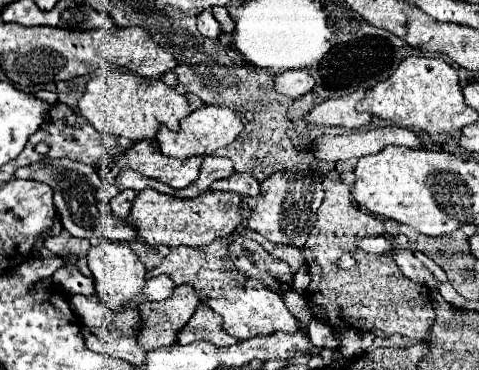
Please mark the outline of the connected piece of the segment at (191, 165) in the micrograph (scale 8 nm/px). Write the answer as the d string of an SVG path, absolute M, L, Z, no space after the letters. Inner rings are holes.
M138 141L120 159L114 159L146 177L154 177L176 189L188 187L198 179L202 155L192 155L188 159L174 159L160 153L156 141Z

